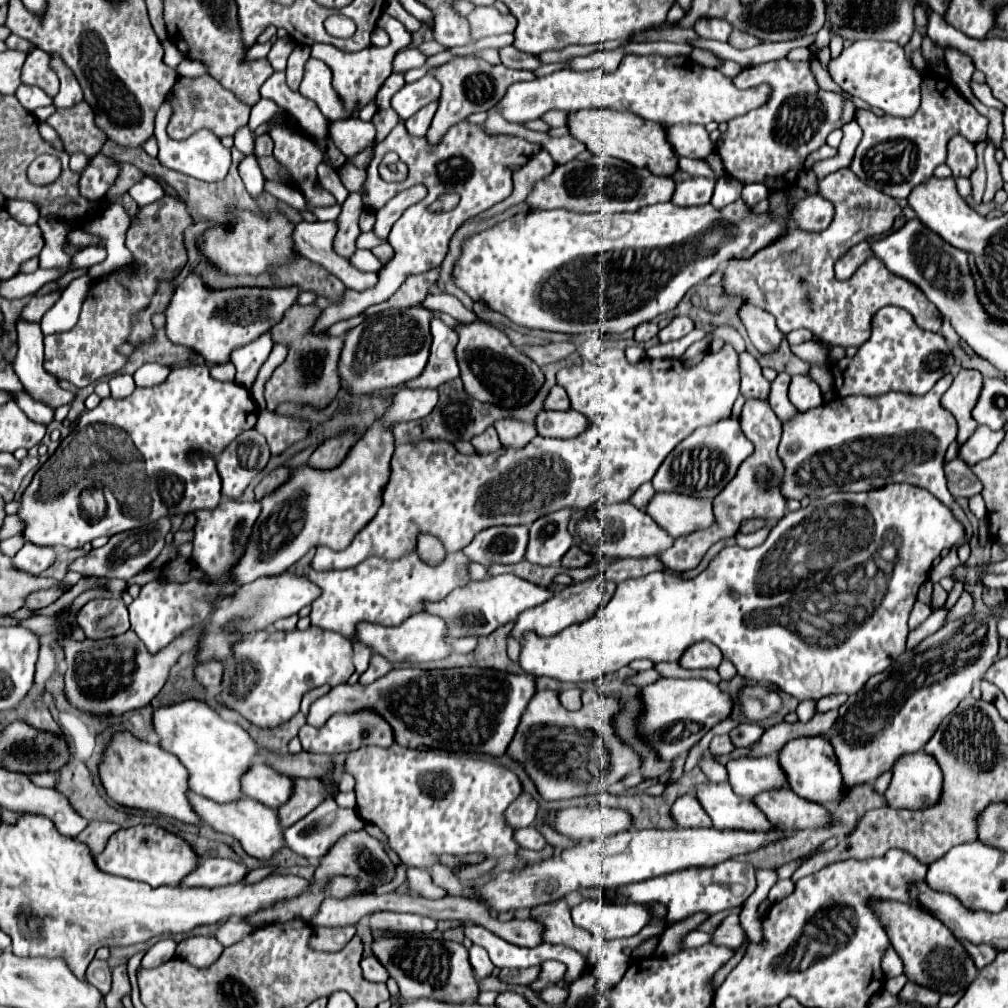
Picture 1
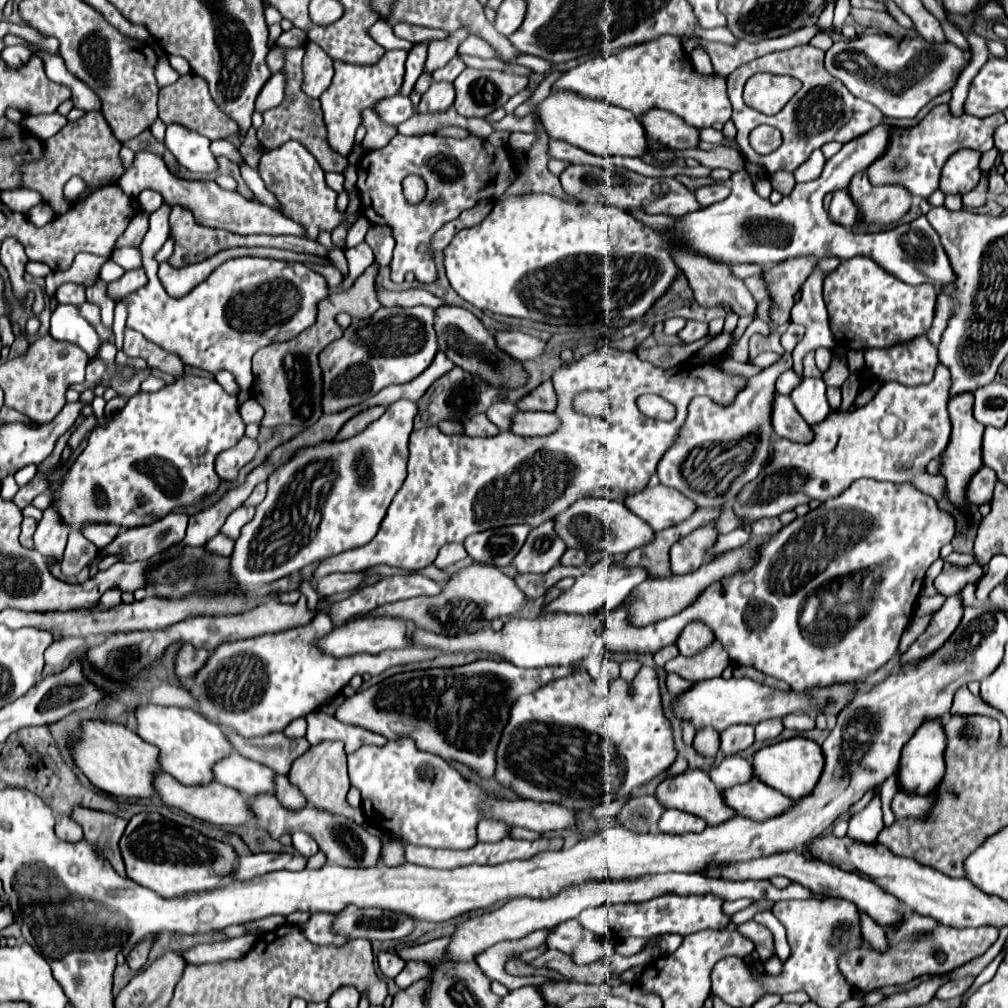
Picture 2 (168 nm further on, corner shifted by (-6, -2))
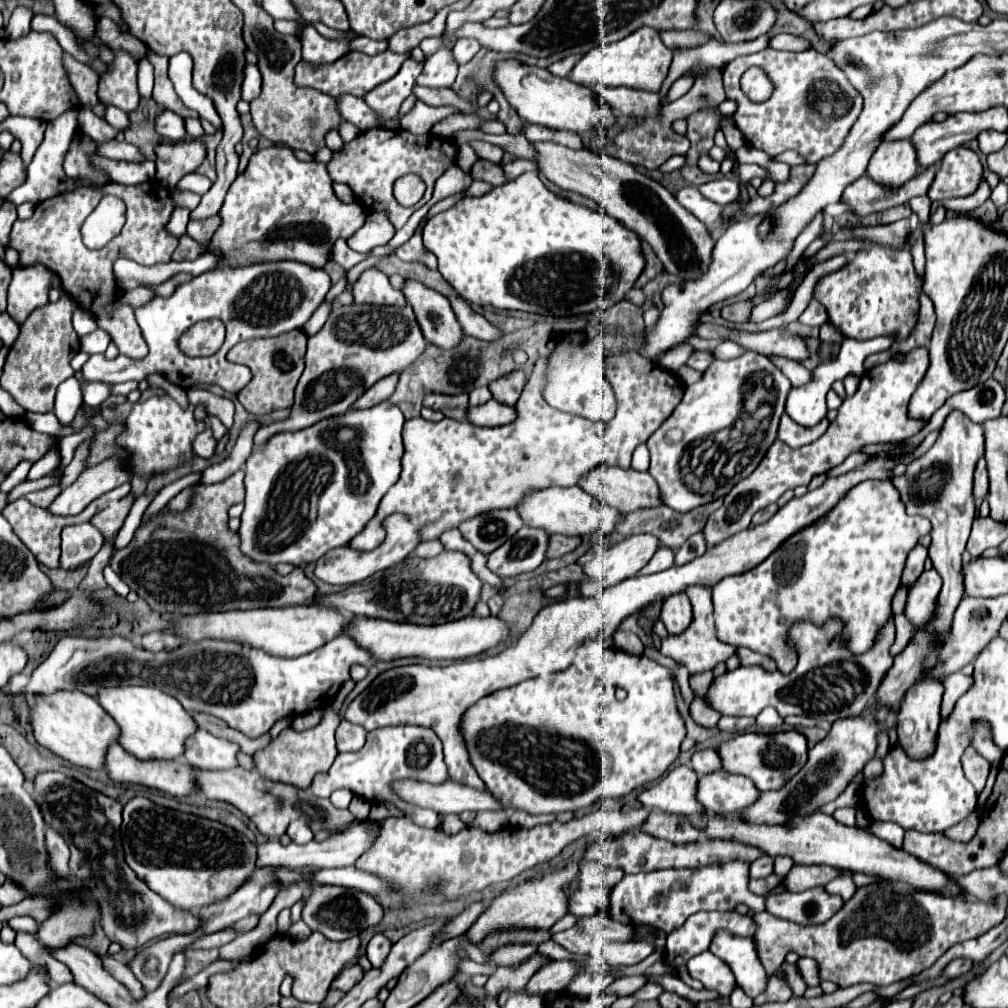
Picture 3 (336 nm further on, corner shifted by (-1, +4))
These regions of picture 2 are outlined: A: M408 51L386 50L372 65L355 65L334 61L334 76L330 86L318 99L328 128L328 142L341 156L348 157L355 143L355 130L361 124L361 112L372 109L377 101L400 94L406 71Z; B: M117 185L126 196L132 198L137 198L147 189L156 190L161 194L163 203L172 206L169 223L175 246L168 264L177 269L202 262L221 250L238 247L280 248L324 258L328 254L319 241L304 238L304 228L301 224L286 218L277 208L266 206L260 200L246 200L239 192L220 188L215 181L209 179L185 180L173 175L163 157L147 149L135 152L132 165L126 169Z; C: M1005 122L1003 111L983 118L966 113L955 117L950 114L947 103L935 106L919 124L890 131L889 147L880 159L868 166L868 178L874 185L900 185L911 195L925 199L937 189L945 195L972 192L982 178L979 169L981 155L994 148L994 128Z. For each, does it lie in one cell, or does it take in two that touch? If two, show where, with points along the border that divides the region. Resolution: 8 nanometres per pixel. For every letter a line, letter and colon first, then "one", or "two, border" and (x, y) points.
A: one
B: two, border (172, 207), (183, 205), (200, 225), (207, 227), (239, 234), (303, 237)
C: two, border (981, 153), (969, 148), (955, 151), (941, 168), (938, 181), (939, 188)

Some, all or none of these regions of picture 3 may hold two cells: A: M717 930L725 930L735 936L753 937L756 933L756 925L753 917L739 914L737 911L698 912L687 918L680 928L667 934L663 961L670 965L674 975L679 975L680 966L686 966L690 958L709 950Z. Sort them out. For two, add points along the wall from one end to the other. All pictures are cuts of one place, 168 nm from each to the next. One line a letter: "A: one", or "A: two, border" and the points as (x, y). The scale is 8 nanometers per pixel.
A: one

